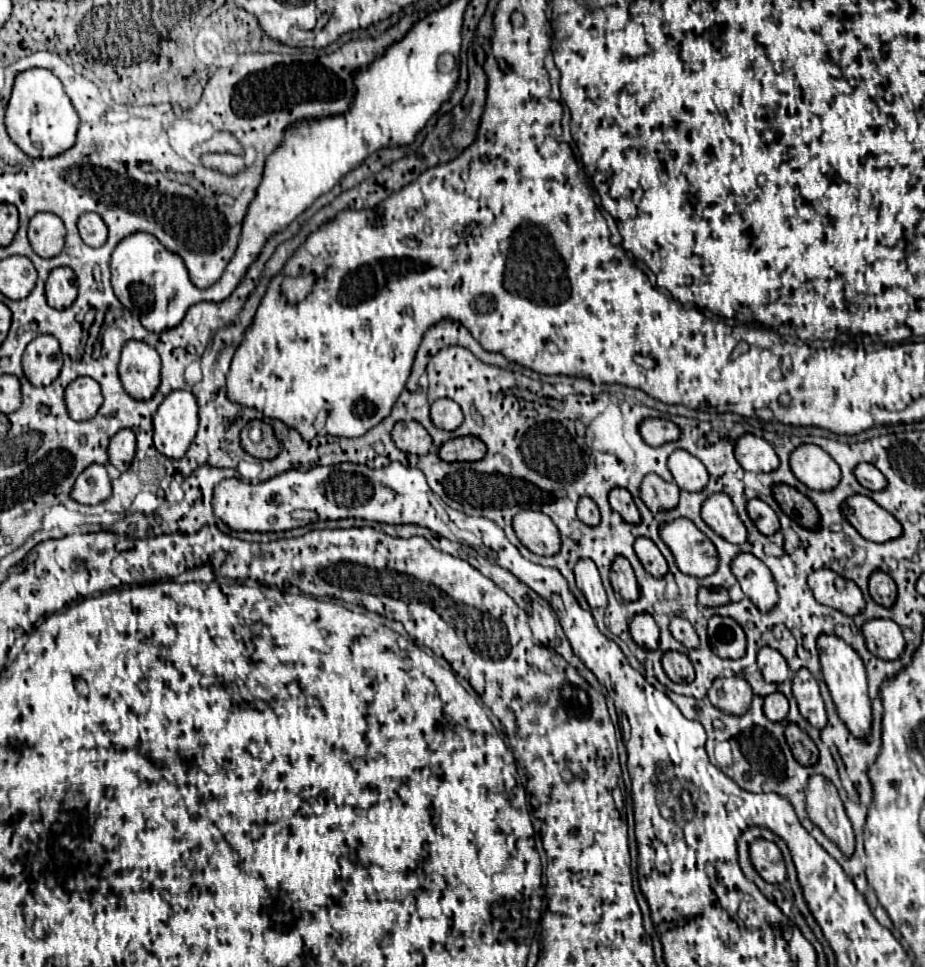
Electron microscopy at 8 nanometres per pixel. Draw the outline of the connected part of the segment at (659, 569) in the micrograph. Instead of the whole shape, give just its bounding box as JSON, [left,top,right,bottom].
[635,538,667,578]

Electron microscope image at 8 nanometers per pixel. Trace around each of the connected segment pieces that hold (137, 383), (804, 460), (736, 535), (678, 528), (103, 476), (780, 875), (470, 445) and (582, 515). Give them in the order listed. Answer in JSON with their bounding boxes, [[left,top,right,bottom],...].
[[119,340,161,400],[789,444,841,490],[701,492,747,544],[659,518,717,576],[71,464,111,504],[749,838,787,884],[439,436,485,462],[577,496,599,526]]

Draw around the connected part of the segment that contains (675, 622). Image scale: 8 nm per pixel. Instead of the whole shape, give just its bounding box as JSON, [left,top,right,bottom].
[669,618,699,648]

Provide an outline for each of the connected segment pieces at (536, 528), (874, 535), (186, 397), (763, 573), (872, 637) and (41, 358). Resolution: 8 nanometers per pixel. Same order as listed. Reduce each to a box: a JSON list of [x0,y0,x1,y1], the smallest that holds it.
[[513,510,561,556],[841,494,901,542],[153,390,197,458],[731,552,777,612],[863,620,905,660],[23,336,63,386]]

